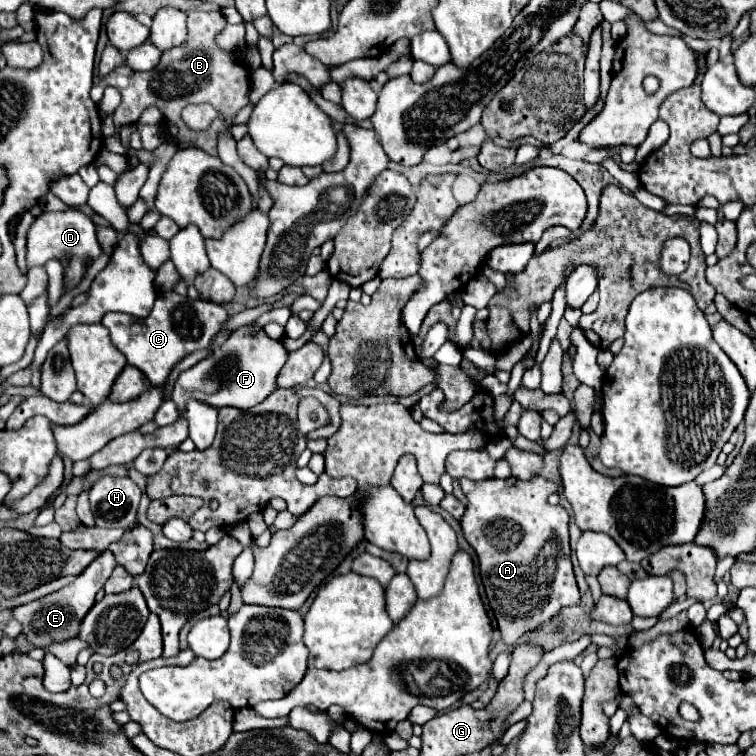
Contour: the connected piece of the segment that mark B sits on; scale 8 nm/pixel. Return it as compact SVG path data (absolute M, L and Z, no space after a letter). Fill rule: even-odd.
M190 11L188 13L188 41L176 49L168 49L162 53L160 63L156 69L148 73L136 73L130 67L122 65L116 71L112 71L112 87L116 87L122 93L122 103L114 111L114 125L132 125L138 121L144 109L148 107L158 107L164 121L174 123L178 127L176 141L178 143L192 143L198 149L206 151L208 155L218 155L216 145L218 137L224 129L234 127L234 117L236 113L246 107L248 101L248 91L250 91L250 77L244 65L240 61L230 61L230 57L214 47L214 35L224 29L226 19L220 11ZM192 103L210 103L212 107L218 109L220 117L206 129L206 131L192 131L184 125L180 119L180 113L186 105Z

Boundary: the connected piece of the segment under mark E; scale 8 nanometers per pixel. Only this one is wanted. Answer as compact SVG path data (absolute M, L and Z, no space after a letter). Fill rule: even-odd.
M104 551L100 553L100 557L96 557L78 577L74 583L42 597L42 599L36 599L32 603L26 603L26 605L20 605L14 609L14 619L18 619L22 625L24 625L24 633L28 635L28 639L36 645L36 647L46 647L48 643L54 643L54 641L64 641L64 639L72 639L78 631L78 625L80 625L80 619L84 619L84 615L88 613L88 609L92 607L94 603L94 597L96 593L104 587L106 579L112 575L116 567L116 559L112 555L112 551Z

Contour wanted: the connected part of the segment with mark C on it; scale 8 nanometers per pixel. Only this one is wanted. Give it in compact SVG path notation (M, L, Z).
M168 291L156 297L156 303L146 319L136 319L128 313L106 313L102 317L102 325L110 329L112 343L126 355L128 363L138 367L154 387L162 387L172 367L192 351L206 349L226 319L228 313L218 303L204 299L194 301L188 295Z

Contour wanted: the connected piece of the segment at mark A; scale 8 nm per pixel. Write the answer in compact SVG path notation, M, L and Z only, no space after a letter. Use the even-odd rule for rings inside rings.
M516 477L484 479L484 481L460 479L460 487L468 497L468 507L462 517L464 537L478 553L480 577L488 595L488 603L496 615L502 641L506 645L516 645L520 635L546 623L562 607L580 603L580 591L570 563L568 511L562 505L548 505L548 495L556 491L556 485L552 481L546 481L544 477L530 481L520 481Z

